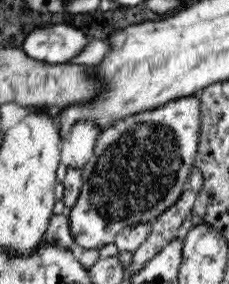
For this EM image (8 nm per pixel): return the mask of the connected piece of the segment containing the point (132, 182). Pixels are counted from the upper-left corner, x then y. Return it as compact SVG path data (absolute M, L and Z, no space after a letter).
M198 95L183 96L177 100L171 100L168 104L151 109L150 111L141 111L131 116L126 116L122 119L117 119L110 128L102 131L97 138L93 156L88 160L82 168L82 185L80 188L77 200L72 204L70 211L67 213L69 226L71 226L71 237L73 240L84 248L85 250L99 250L107 244L115 242L116 237L127 227L145 223L153 222L154 219L161 214L166 208L169 208L187 187L187 176L189 176L189 169L194 166L194 156L197 152L198 138L201 132L201 100Z

